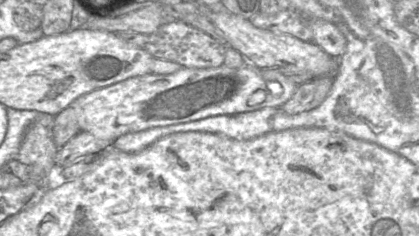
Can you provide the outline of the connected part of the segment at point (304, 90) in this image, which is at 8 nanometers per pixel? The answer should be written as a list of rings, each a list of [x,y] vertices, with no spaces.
[[[328,75],[298,85],[294,95],[281,106],[281,109],[289,115],[295,115],[316,108],[328,95],[332,83],[333,75]]]

